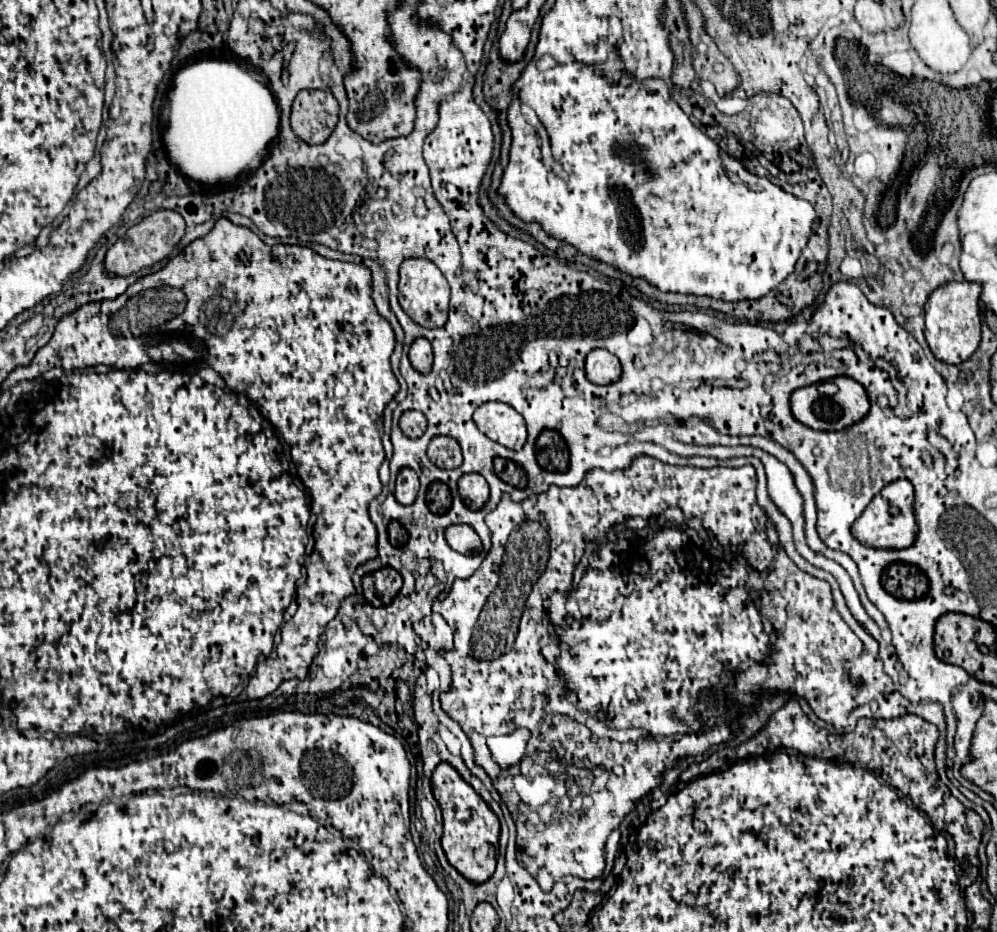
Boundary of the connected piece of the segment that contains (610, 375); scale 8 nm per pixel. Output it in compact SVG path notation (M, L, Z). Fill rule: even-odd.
M593 350L585 360L585 376L593 384L613 384L621 378L621 362L607 350Z

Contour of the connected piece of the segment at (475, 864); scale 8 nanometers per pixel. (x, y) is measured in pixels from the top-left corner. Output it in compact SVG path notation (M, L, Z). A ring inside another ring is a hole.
M439 764L431 778L433 796L443 812L443 850L449 864L469 882L483 884L495 872L495 856L499 848L499 820L493 810L481 800L481 796L459 776L449 764Z

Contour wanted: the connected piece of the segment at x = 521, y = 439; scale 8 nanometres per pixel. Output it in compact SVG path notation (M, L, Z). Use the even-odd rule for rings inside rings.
M487 402L473 414L477 428L505 448L521 450L527 440L523 416L503 402Z

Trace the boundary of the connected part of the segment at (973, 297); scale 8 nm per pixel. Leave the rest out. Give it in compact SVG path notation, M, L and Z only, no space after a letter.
M947 282L939 286L925 304L925 338L937 360L947 364L961 364L973 356L981 342L979 320L979 292L975 282Z

